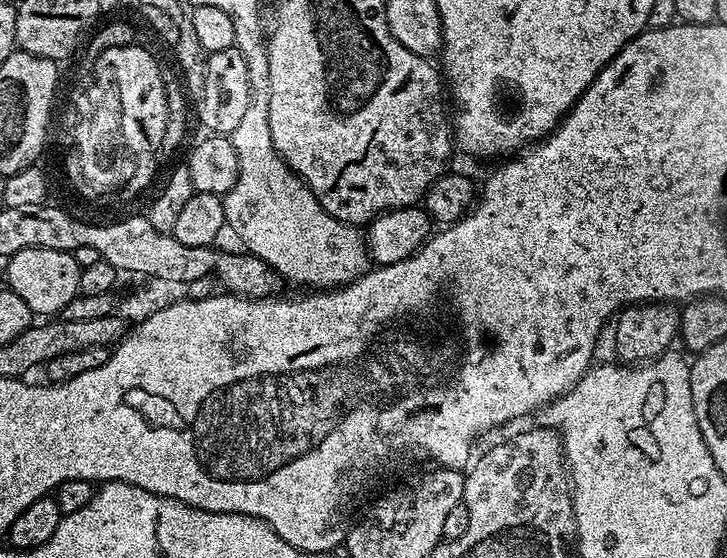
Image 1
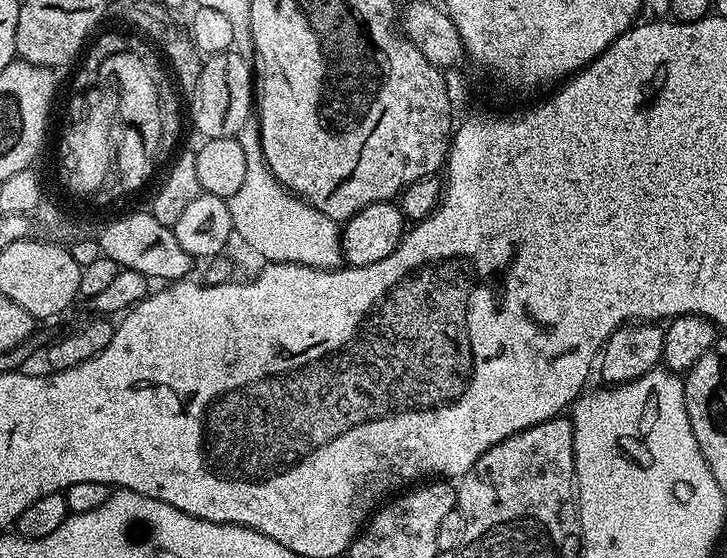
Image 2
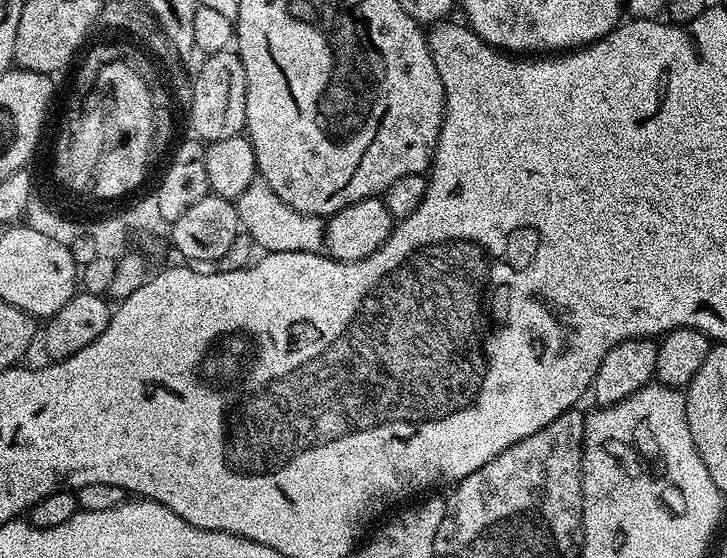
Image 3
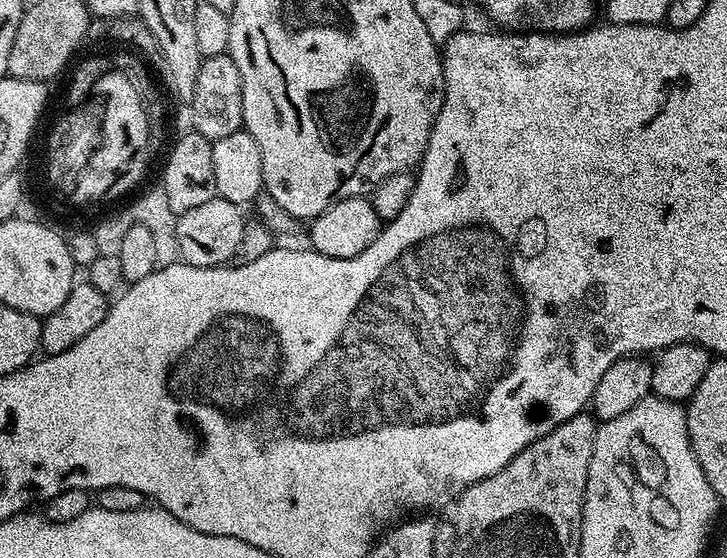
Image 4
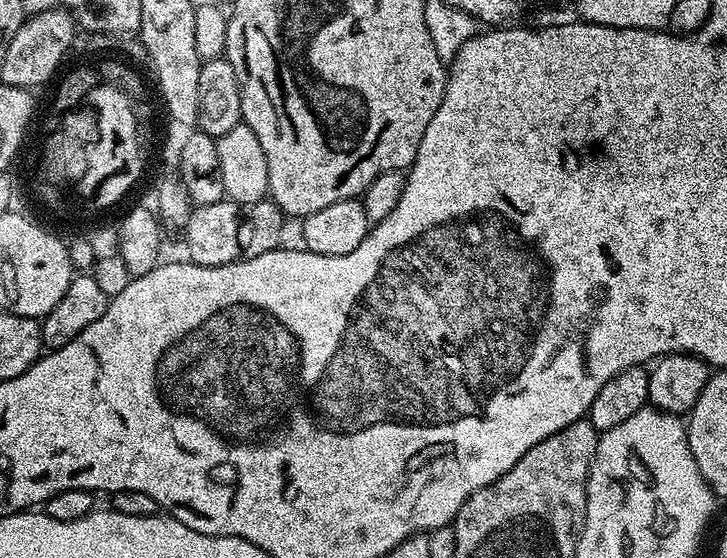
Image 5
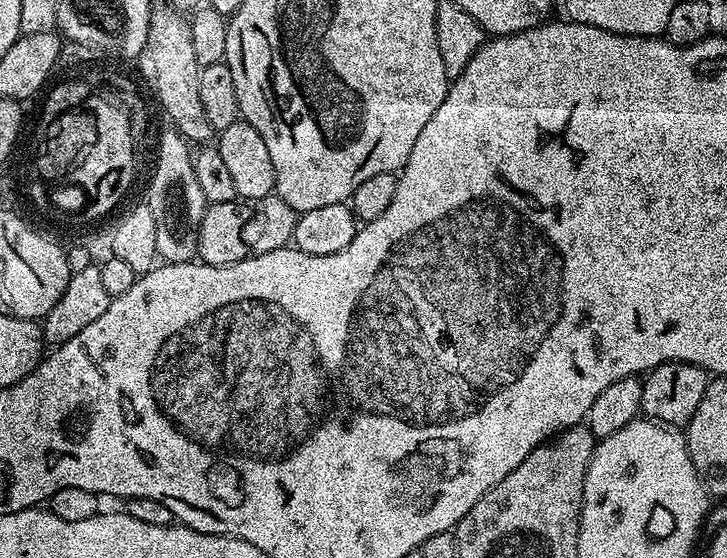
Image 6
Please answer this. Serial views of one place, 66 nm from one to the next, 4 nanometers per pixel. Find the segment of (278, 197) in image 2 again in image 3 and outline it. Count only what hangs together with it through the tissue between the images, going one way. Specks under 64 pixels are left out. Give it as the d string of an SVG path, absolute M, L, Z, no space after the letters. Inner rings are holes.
M253 182L234 203L241 229L252 237L253 245L260 247L261 244L265 253L320 252L323 249L325 221L319 216L307 216L290 206L286 206L286 202L282 202L282 198L278 198L278 194L274 194L274 190L270 190L270 186L266 186L262 182Z

